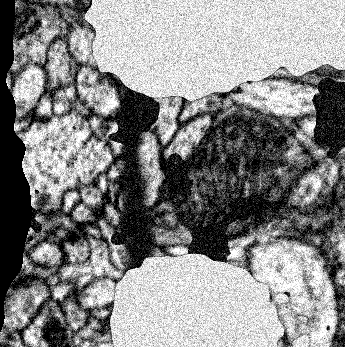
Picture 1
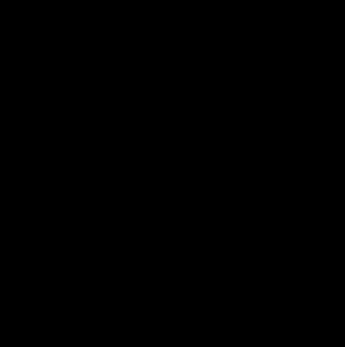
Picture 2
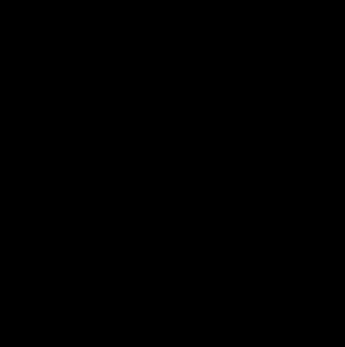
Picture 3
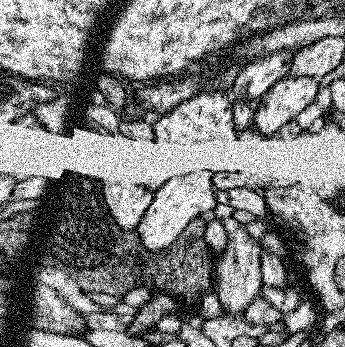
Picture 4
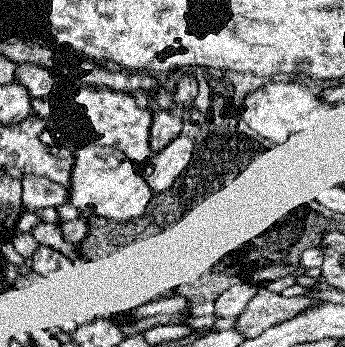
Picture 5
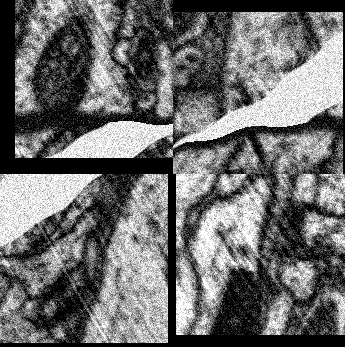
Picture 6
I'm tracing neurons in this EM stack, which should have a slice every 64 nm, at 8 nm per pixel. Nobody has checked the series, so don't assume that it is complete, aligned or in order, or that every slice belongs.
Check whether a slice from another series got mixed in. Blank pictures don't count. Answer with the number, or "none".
6

